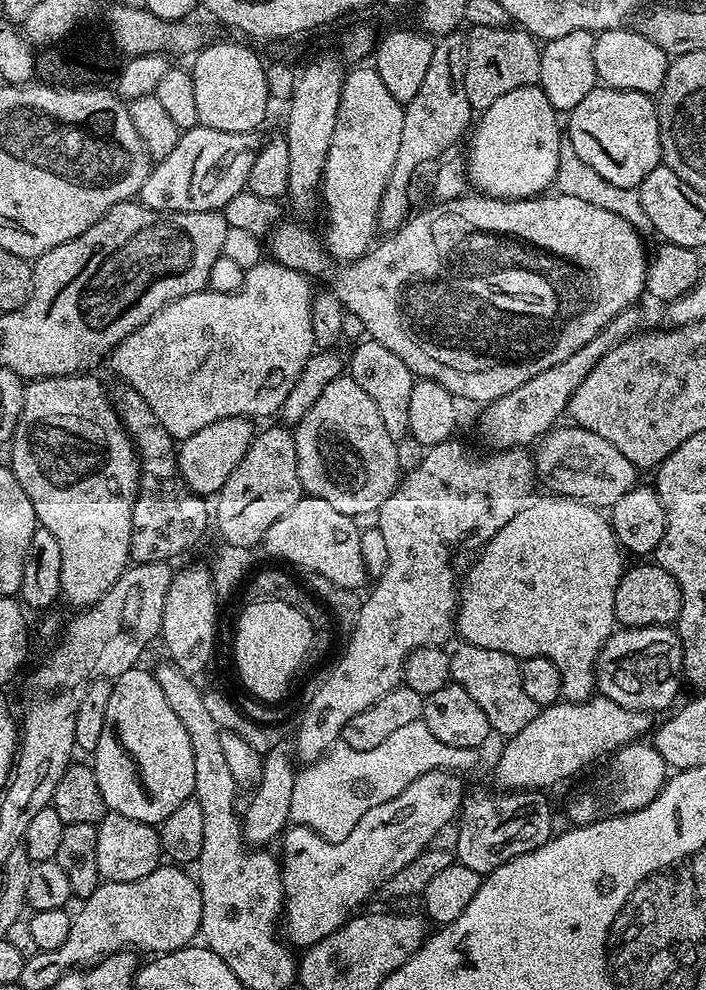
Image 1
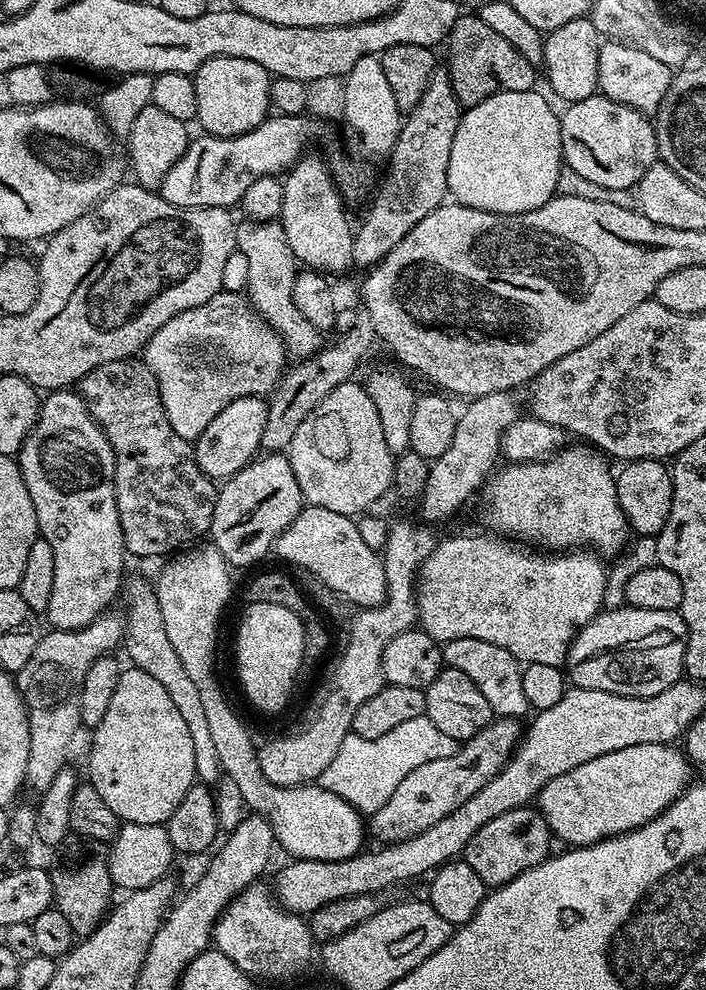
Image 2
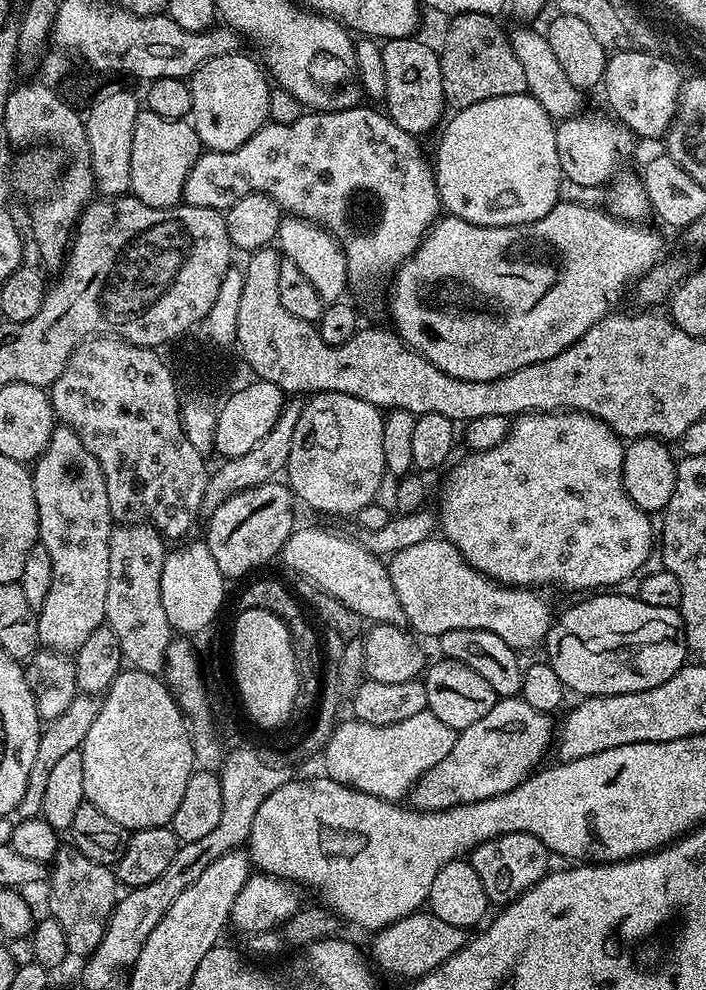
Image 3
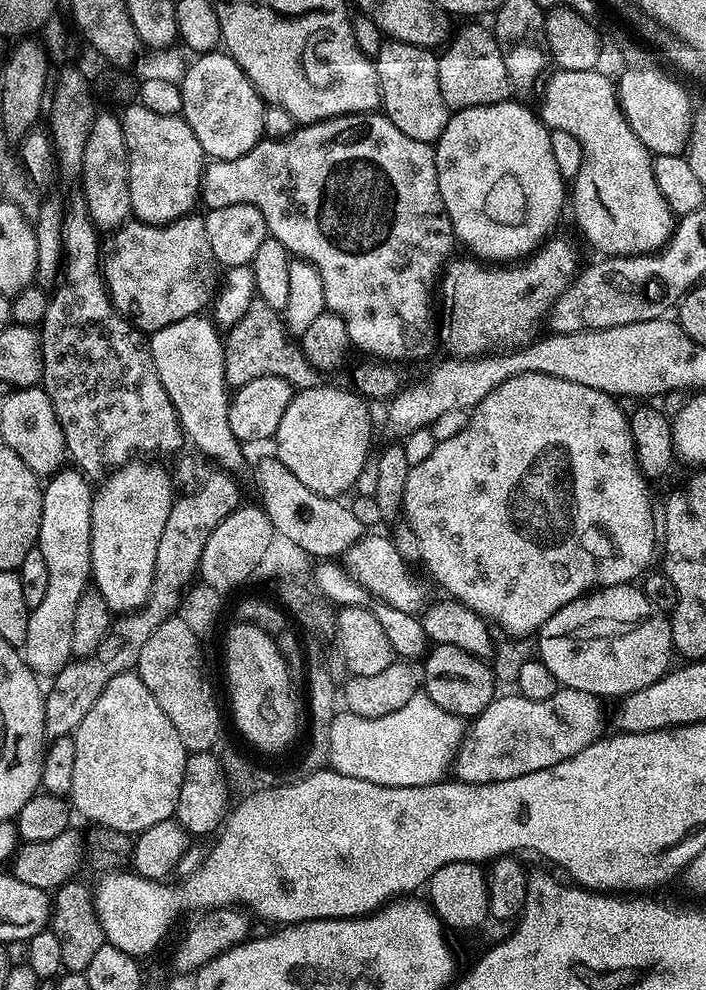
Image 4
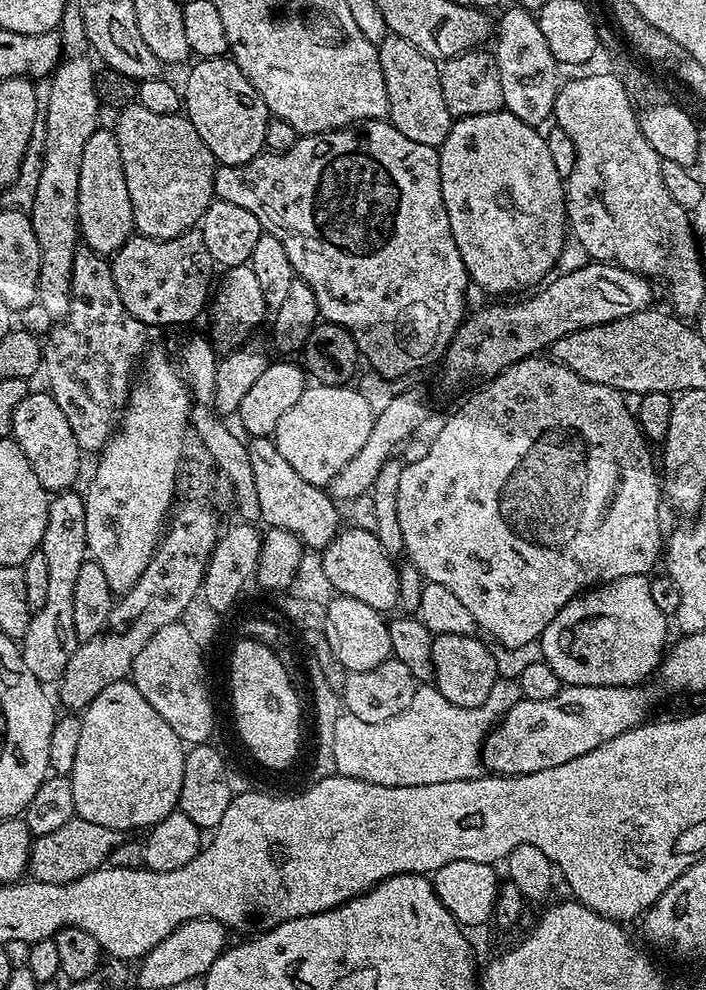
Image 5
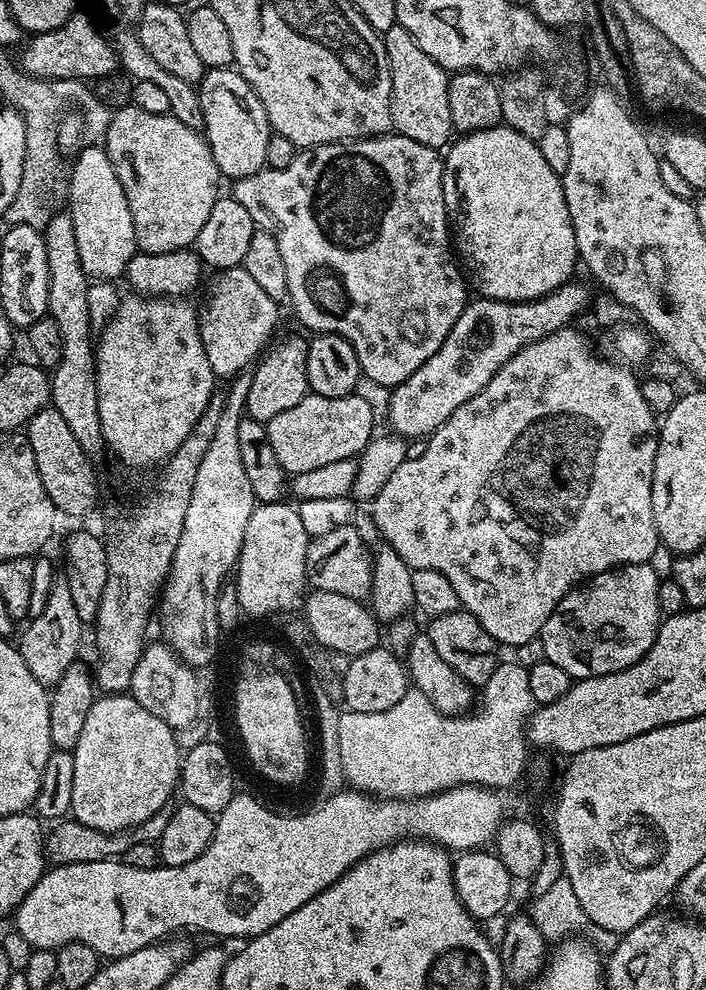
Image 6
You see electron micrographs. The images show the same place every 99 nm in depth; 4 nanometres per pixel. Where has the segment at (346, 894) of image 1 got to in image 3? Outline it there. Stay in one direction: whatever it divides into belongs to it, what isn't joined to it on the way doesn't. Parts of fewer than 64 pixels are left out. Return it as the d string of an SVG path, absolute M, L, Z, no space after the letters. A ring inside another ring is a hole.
M500 698L474 726L457 735L450 754L438 762L410 789L411 807L422 812L443 812L459 804L482 802L514 790L541 767L544 755L554 744L554 720L547 712L534 710L525 700Z

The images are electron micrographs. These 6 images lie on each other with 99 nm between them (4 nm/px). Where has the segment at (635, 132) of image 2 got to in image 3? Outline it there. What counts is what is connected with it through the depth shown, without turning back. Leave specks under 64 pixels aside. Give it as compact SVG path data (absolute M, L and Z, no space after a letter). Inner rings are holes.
M584 115L570 116L556 124L560 171L563 179L578 182L578 186L604 186L621 171L620 163L623 162L624 156L632 152L633 137L628 134L616 136L617 125L607 115L606 117Z

